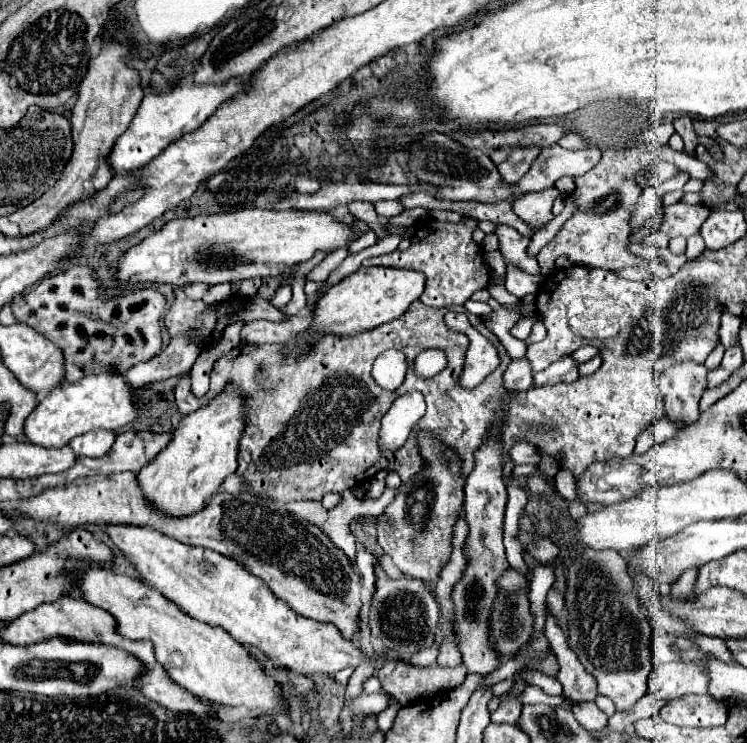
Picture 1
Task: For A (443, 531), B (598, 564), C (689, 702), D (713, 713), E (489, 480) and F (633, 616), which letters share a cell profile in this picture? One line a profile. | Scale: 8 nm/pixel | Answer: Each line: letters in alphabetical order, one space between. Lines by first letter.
A
B F
C D
E

